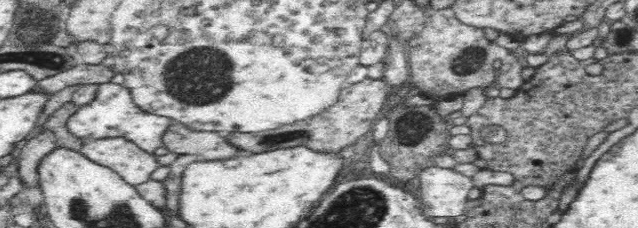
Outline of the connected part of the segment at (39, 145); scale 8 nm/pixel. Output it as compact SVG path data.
M43 128L36 137L23 141L16 152L19 156L18 175L25 180L25 184L30 187L37 185L37 167L40 158L50 152L58 144L57 136Z

